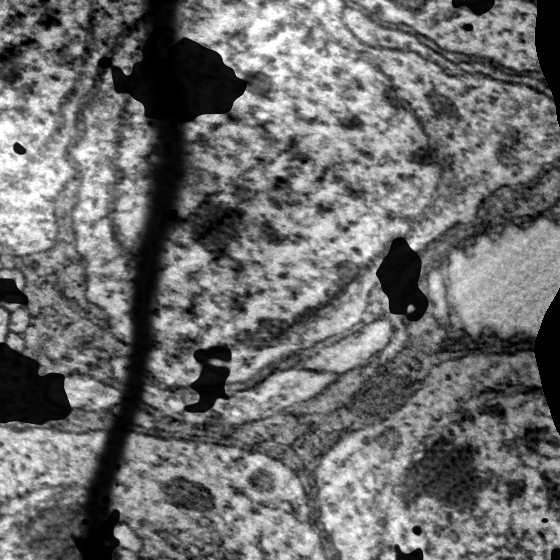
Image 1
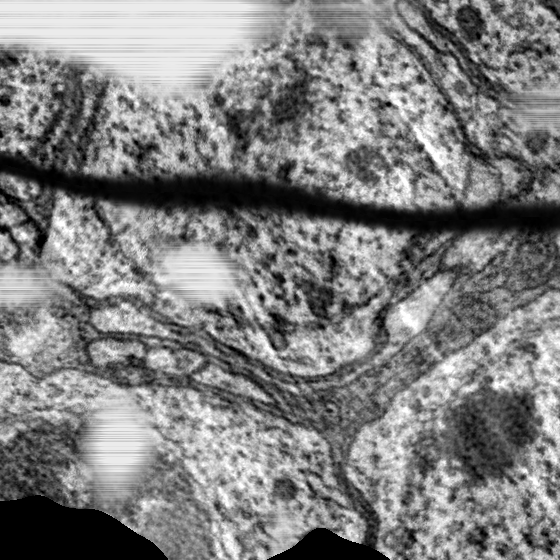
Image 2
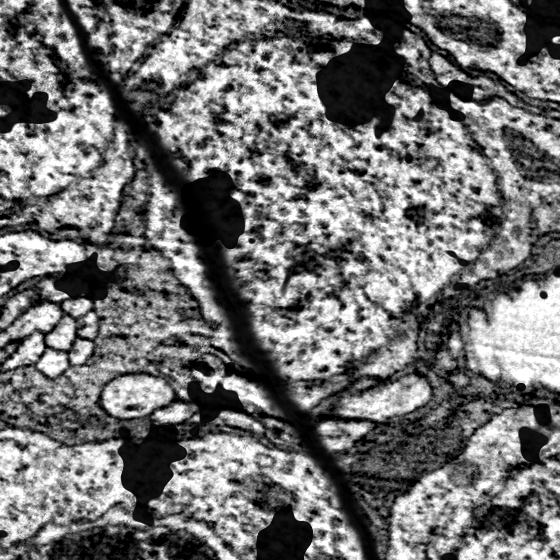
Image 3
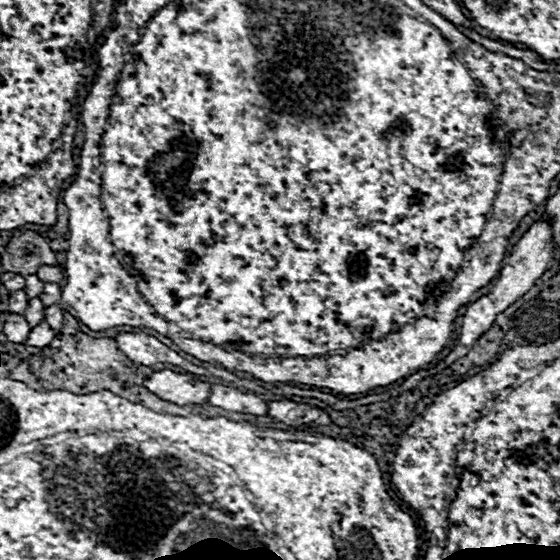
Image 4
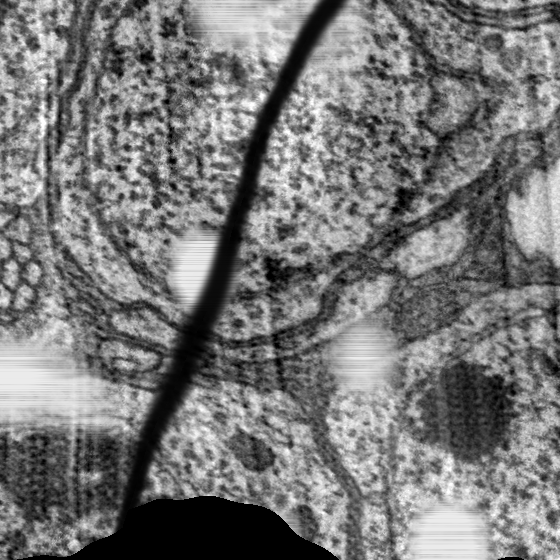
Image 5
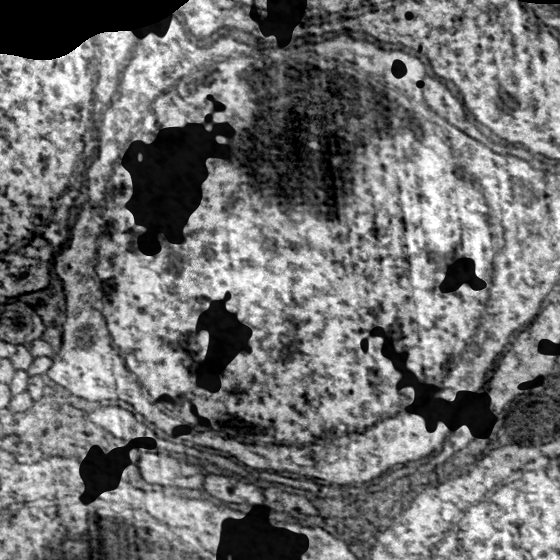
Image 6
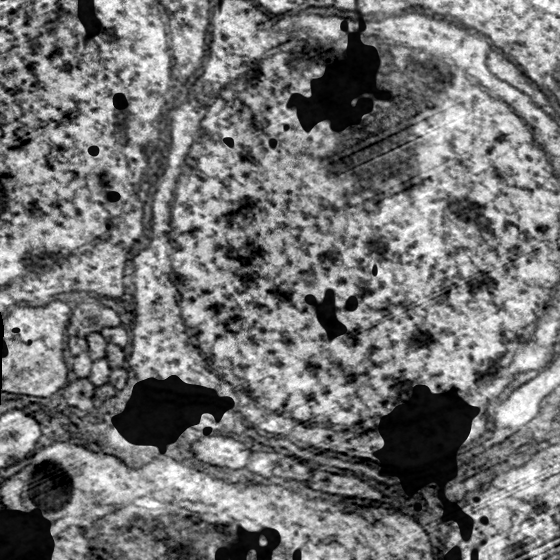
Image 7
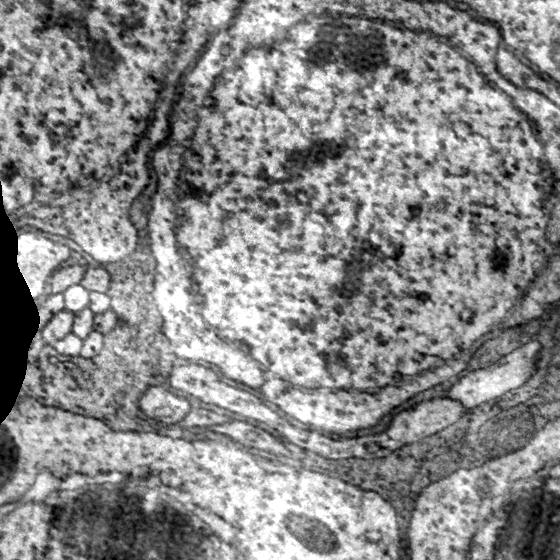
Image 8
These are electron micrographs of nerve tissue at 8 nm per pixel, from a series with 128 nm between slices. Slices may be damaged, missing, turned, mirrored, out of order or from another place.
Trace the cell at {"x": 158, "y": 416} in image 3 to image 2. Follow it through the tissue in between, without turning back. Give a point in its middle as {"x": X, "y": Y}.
{"x": 159, "y": 360}

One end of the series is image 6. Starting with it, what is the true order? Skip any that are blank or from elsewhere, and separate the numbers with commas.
6, 4, 7, 2, 5, 8, 1, 3

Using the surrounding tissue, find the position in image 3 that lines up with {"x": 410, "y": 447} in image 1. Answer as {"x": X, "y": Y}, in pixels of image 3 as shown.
{"x": 478, "y": 490}

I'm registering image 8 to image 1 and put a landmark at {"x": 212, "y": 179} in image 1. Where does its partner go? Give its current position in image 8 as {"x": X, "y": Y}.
{"x": 365, "y": 212}

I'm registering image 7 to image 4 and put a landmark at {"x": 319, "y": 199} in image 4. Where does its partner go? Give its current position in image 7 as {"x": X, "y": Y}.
{"x": 385, "y": 275}

